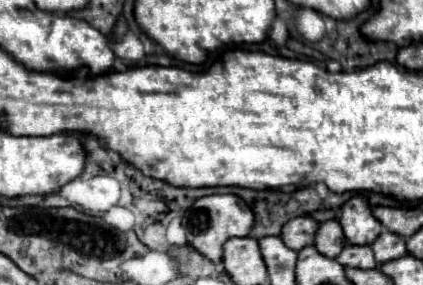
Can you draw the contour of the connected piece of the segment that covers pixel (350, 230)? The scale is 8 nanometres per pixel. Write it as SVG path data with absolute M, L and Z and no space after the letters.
M352 197L342 205L340 225L350 245L372 245L384 227L372 217L368 203L360 197Z

